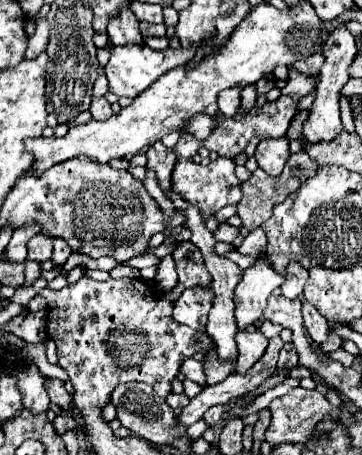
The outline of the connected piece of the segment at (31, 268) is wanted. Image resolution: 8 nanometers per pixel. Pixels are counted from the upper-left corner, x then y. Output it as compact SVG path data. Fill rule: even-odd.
M26 260L25 263L25 282L21 286L21 288L27 288L30 285L32 285L40 276L42 273L40 264L31 261L31 260Z

